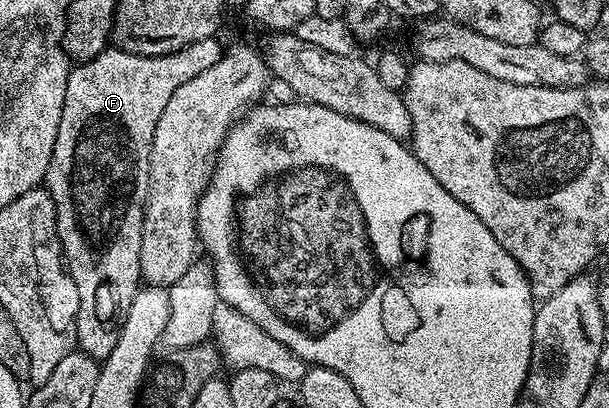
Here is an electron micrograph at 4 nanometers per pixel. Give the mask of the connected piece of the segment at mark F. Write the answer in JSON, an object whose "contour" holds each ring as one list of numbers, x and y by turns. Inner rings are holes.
{"contour":[[218,38,197,41,188,47,174,51,172,55,134,55,128,51,108,49,101,52,95,59,88,59,72,66,71,76,65,85,65,105,61,109,61,125,57,125,57,145,53,145,53,157,49,161,49,169,45,180,45,189,53,197,53,205,57,209,57,233,63,246,63,258,67,271,73,277,73,285,77,285,79,308,75,318,75,342,78,350,92,355,97,361,102,361,113,353,117,339,123,328,125,317,129,313,129,305,133,305,133,297,141,290,141,233,143,232,143,210,147,204,149,189,149,157,153,153,153,133,157,129,157,121,161,121,161,113,165,113,165,105,169,105,169,97,177,93,185,81,197,77,205,69,217,65,221,61,225,47,219,44]]}

